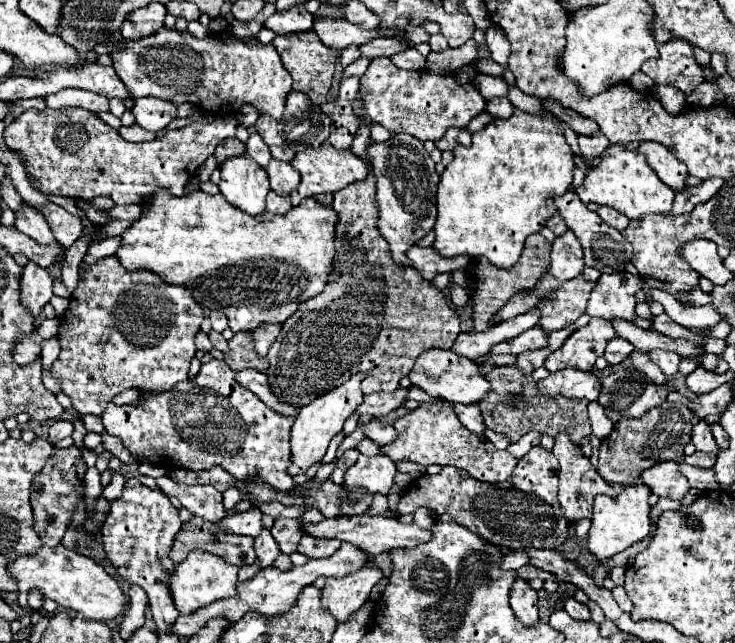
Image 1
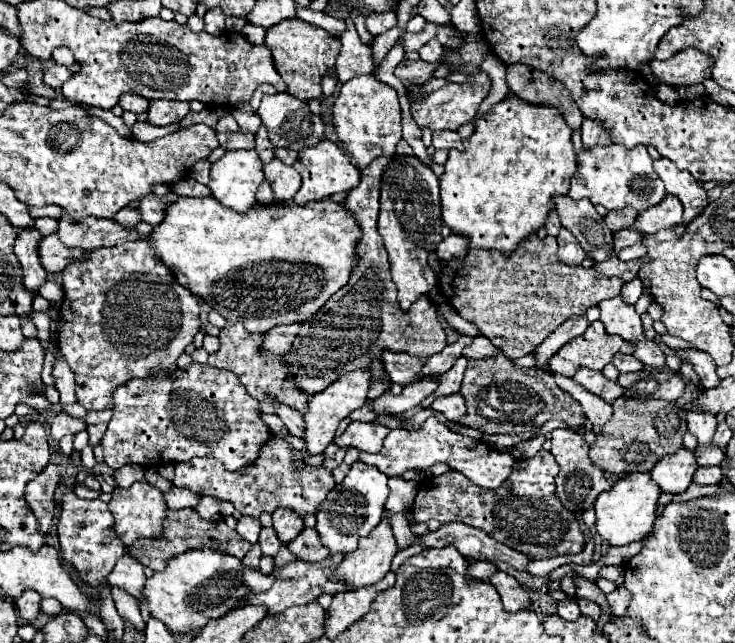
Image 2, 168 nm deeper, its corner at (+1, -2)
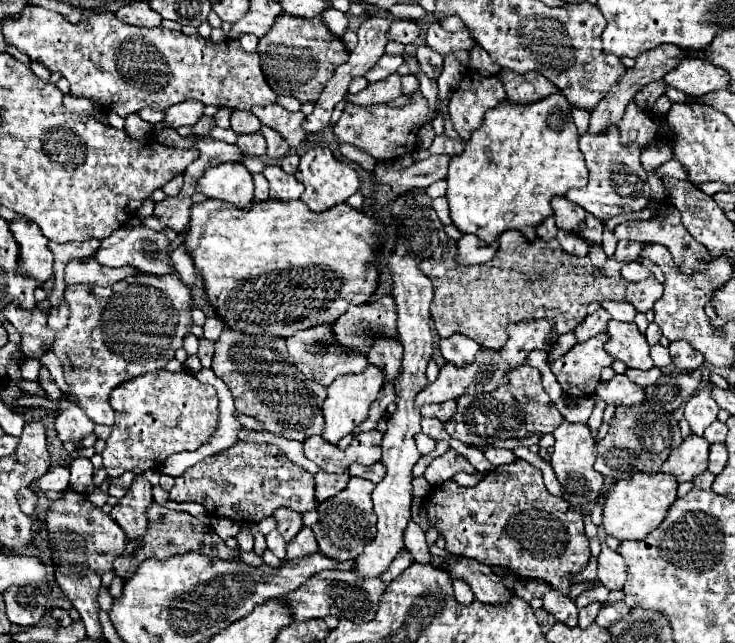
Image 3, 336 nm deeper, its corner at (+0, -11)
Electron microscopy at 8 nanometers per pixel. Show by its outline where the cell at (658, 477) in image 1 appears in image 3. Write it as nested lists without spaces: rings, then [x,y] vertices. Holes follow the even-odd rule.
[[[689,436],[681,442],[679,448],[675,448],[665,464],[661,466],[661,472],[673,474],[679,484],[691,482],[695,476],[703,474],[707,470],[707,458],[709,456],[709,442],[699,436]]]

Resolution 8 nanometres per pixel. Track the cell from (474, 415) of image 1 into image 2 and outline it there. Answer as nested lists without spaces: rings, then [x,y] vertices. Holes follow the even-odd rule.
[[[454,393],[454,395],[446,395],[446,397],[438,397],[430,403],[430,407],[438,413],[442,413],[446,419],[450,421],[458,421],[464,417],[464,411],[466,411],[466,405],[464,405],[464,399],[460,393]]]

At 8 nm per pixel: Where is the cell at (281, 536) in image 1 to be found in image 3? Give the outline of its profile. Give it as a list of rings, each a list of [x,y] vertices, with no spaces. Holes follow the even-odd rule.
[[[277,508],[277,512],[273,516],[277,520],[277,530],[285,538],[285,542],[291,542],[297,536],[297,532],[303,528],[301,514],[293,512],[291,508]]]

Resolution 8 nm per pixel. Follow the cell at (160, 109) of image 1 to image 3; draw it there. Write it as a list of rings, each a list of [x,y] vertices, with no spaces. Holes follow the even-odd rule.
[[[181,102],[165,110],[163,124],[167,128],[179,128],[179,126],[193,126],[203,116],[203,104],[201,102]]]

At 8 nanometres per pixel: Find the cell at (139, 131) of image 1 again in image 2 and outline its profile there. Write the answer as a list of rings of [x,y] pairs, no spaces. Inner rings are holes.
[[[138,121],[138,123],[132,127],[132,137],[140,139],[140,141],[154,141],[154,139],[164,137],[164,135],[173,133],[180,128],[181,125],[179,122],[164,125],[164,127],[156,127],[156,125],[150,125],[150,123],[140,123],[140,121]]]

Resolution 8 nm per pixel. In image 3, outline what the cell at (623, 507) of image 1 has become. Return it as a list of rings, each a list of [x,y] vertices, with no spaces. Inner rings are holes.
[[[637,472],[631,480],[617,480],[613,490],[607,494],[603,504],[603,528],[607,536],[623,540],[643,540],[661,526],[667,516],[669,506],[675,502],[677,494],[677,480],[669,474],[643,474]]]

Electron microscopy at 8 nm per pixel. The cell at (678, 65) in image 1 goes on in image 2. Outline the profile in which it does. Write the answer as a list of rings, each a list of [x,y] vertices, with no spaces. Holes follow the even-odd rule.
[[[698,49],[680,51],[676,53],[676,57],[666,61],[658,61],[658,59],[650,61],[654,75],[664,83],[676,85],[676,87],[680,85],[690,87],[690,85],[702,83],[704,79],[710,79],[712,65],[714,65],[714,59]]]

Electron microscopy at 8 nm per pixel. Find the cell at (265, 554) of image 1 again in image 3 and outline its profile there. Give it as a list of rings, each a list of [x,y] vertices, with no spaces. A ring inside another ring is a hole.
[[[273,530],[271,534],[267,534],[265,536],[265,540],[267,540],[267,548],[277,556],[277,558],[281,558],[281,560],[285,560],[285,540],[283,540],[283,536],[277,532],[277,530]]]

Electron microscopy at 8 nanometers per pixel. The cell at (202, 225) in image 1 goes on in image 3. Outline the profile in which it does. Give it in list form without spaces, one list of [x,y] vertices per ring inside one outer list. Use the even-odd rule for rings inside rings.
[[[205,200],[201,204],[193,204],[191,208],[191,220],[187,226],[187,232],[183,232],[183,246],[187,248],[195,268],[201,272],[203,282],[205,282],[205,294],[207,302],[213,310],[217,310],[217,316],[221,322],[229,328],[237,328],[245,334],[257,334],[257,332],[269,332],[273,336],[291,336],[297,330],[305,330],[317,324],[333,324],[351,304],[363,304],[369,302],[371,294],[377,288],[377,274],[373,272],[373,262],[375,262],[375,244],[381,236],[381,224],[367,216],[361,210],[353,210],[349,204],[337,204],[321,214],[311,212],[301,200],[291,200],[291,202],[279,202],[279,200],[265,200],[265,202],[253,202],[249,208],[235,208],[231,204],[221,204],[221,200]]]

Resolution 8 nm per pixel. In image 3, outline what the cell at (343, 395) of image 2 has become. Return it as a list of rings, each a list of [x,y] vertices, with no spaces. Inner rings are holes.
[[[369,366],[361,374],[345,374],[339,376],[329,388],[327,398],[323,404],[323,420],[325,420],[325,432],[321,434],[329,444],[337,444],[343,436],[351,434],[363,420],[367,420],[367,412],[371,402],[377,398],[377,392],[381,390],[385,378],[383,372],[375,366]]]

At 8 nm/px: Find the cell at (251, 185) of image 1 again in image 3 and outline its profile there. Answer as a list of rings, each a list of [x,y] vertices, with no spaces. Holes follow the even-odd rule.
[[[227,162],[209,168],[197,180],[197,192],[207,198],[217,198],[221,202],[245,208],[253,202],[253,176],[241,162]]]

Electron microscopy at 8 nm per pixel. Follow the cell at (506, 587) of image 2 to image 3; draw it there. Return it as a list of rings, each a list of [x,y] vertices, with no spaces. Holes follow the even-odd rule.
[[[471,558],[461,560],[445,560],[447,572],[453,578],[463,578],[475,592],[475,598],[485,604],[507,604],[513,592],[503,584],[501,576],[497,576],[487,564],[481,564]]]

